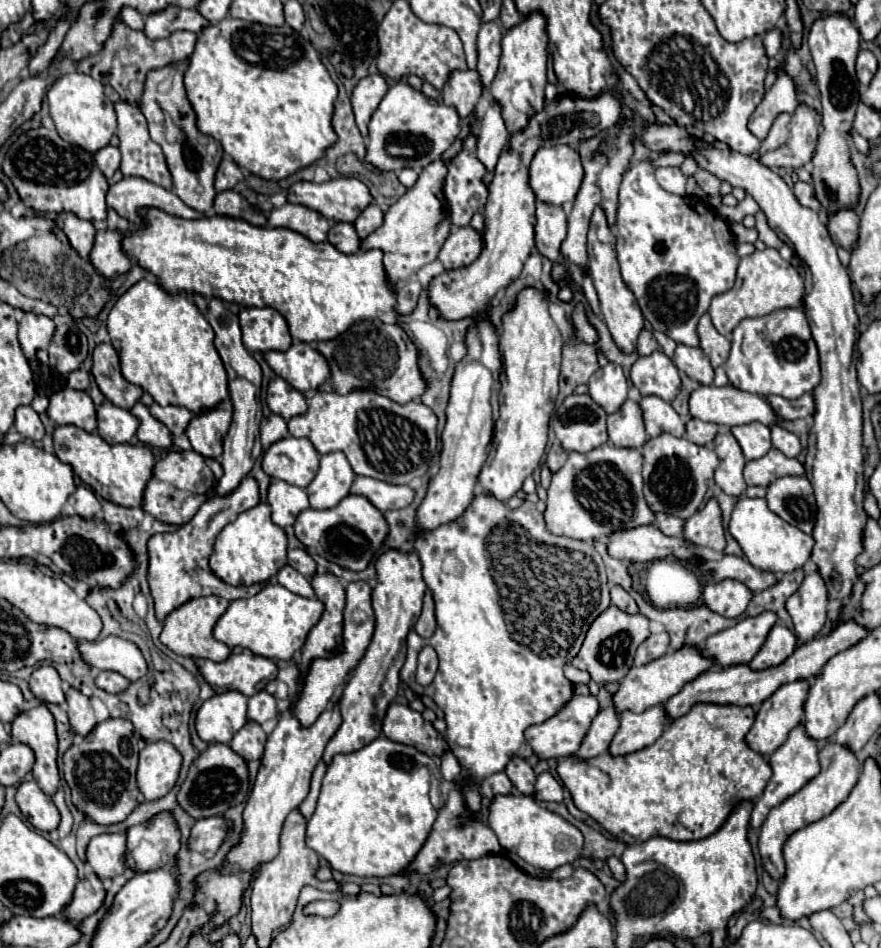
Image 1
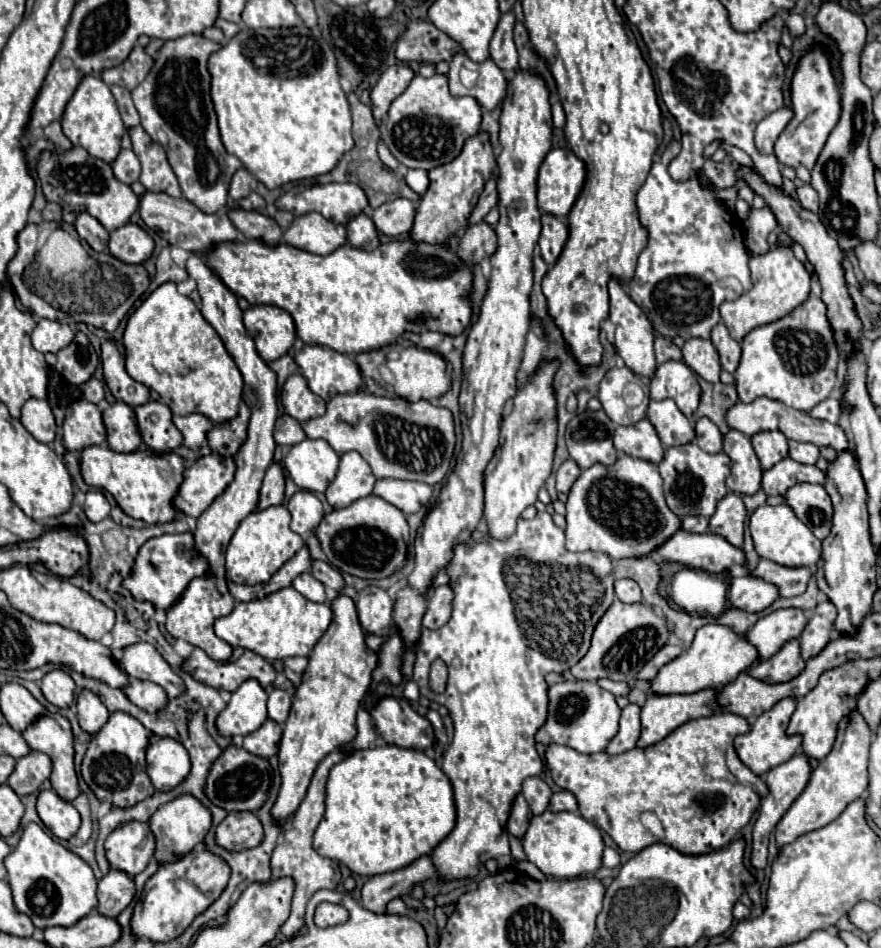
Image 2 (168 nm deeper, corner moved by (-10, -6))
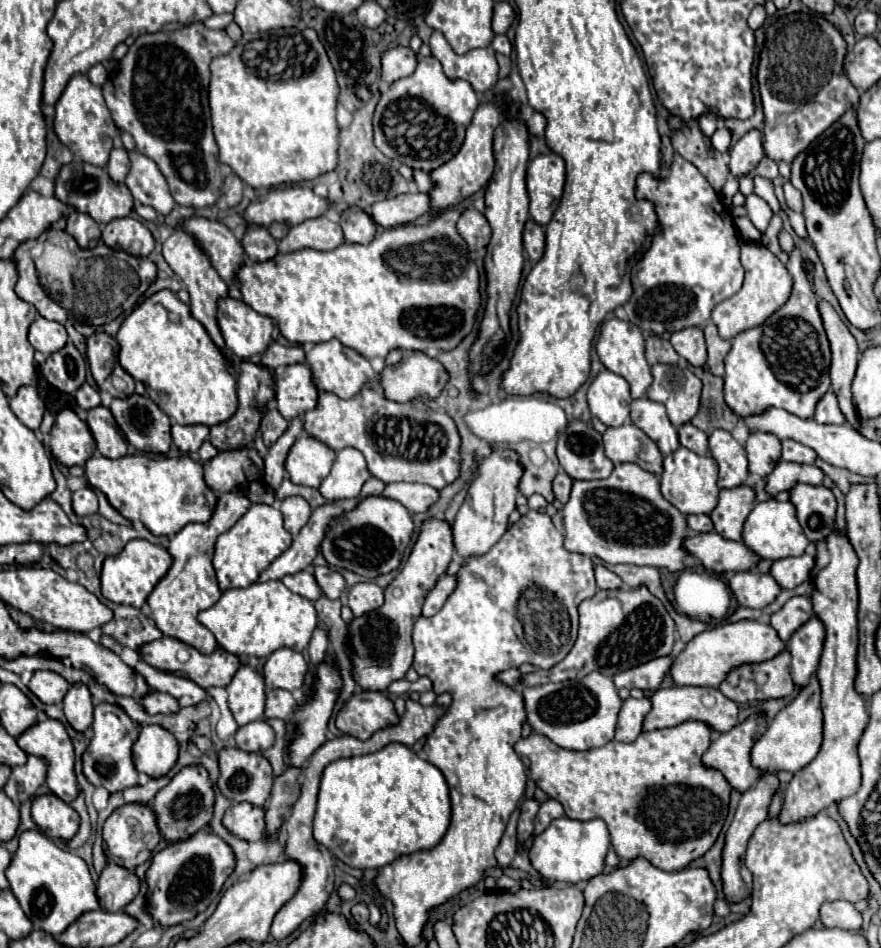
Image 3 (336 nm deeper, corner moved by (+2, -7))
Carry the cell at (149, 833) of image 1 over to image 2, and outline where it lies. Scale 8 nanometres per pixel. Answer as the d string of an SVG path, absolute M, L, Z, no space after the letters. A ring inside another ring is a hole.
M180 795L178 799L162 805L148 821L152 835L156 839L156 845L158 845L158 849L156 849L158 861L168 863L168 861L176 861L176 859L182 859L184 855L188 855L198 843L202 843L204 835L210 829L210 821L212 821L210 811L206 807L202 807L202 803L198 799L192 799L192 795ZM178 829L182 829L182 833ZM160 845L168 845L168 847L160 847Z

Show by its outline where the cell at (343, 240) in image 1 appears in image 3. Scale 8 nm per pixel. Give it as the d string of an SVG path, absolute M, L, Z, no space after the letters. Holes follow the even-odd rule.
M352 206L342 212L340 226L344 230L346 242L354 242L354 244L370 244L378 232L376 222L358 206Z

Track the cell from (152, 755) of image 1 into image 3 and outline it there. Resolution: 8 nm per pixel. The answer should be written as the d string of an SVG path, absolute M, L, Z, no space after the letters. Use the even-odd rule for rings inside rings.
M158 724L144 726L132 746L132 758L138 772L152 778L166 776L178 760L178 742L172 732Z

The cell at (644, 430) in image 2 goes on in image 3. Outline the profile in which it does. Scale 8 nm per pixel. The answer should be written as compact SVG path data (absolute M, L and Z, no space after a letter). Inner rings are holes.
M624 424L620 428L608 428L604 432L606 456L616 462L634 462L646 472L660 476L664 472L662 452L656 444L634 424Z

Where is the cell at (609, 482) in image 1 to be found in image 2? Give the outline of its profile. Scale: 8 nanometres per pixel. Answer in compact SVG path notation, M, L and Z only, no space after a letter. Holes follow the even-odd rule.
M620 455L618 461L610 467L596 463L580 473L580 477L574 481L568 493L568 501L566 501L566 549L568 551L590 549L590 551L602 551L612 559L634 557L640 553L652 553L678 527L680 527L680 517L674 515L664 503L662 479L660 473L656 471L656 465L644 459Z

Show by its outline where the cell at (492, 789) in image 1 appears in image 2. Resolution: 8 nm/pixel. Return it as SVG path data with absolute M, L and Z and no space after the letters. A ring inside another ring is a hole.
M522 793L516 795L516 799L512 801L512 809L510 809L510 817L508 817L508 831L512 835L516 835L518 839L524 835L524 831L528 829L528 819L530 819L530 809L528 803L524 799Z

